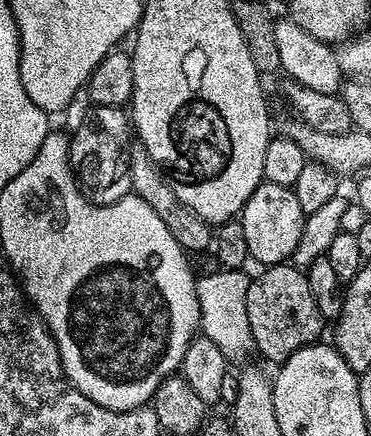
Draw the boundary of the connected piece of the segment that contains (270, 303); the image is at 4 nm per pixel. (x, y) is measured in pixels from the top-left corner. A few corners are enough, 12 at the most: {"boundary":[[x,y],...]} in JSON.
{"boundary":[[269,266],[250,279],[250,341],[272,364],[320,341],[306,273]]}

